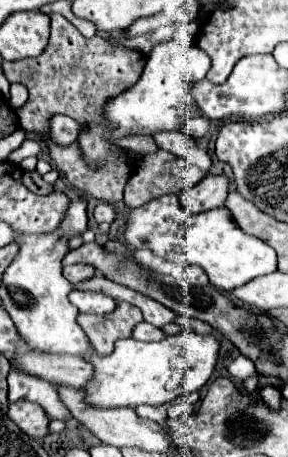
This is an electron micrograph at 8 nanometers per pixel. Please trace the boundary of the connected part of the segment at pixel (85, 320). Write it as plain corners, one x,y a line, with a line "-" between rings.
125,301
117,303
117,309
107,315
85,315
85,313
77,315
79,327
85,331
95,353
101,355
111,353
117,339
131,337
133,327
141,319
143,319
141,311

